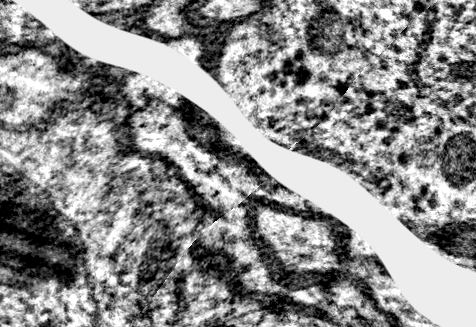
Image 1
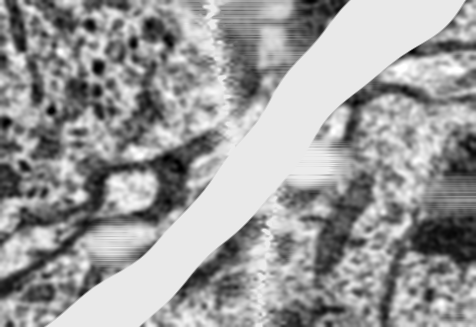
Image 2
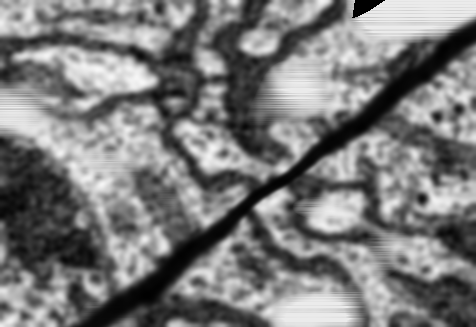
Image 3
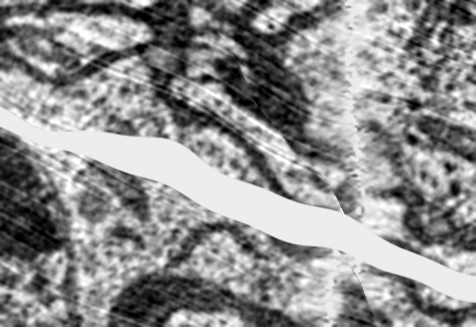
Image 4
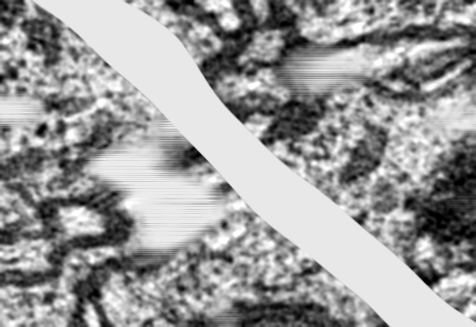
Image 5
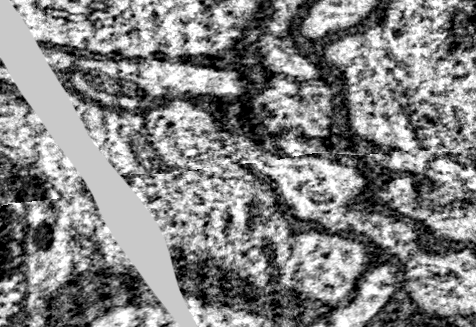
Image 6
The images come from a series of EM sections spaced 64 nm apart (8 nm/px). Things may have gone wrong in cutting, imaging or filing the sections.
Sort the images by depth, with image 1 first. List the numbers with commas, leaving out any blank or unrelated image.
1, 2, 3, 4, 5, 6

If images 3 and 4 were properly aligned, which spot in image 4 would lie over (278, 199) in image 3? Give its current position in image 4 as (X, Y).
(285, 156)

